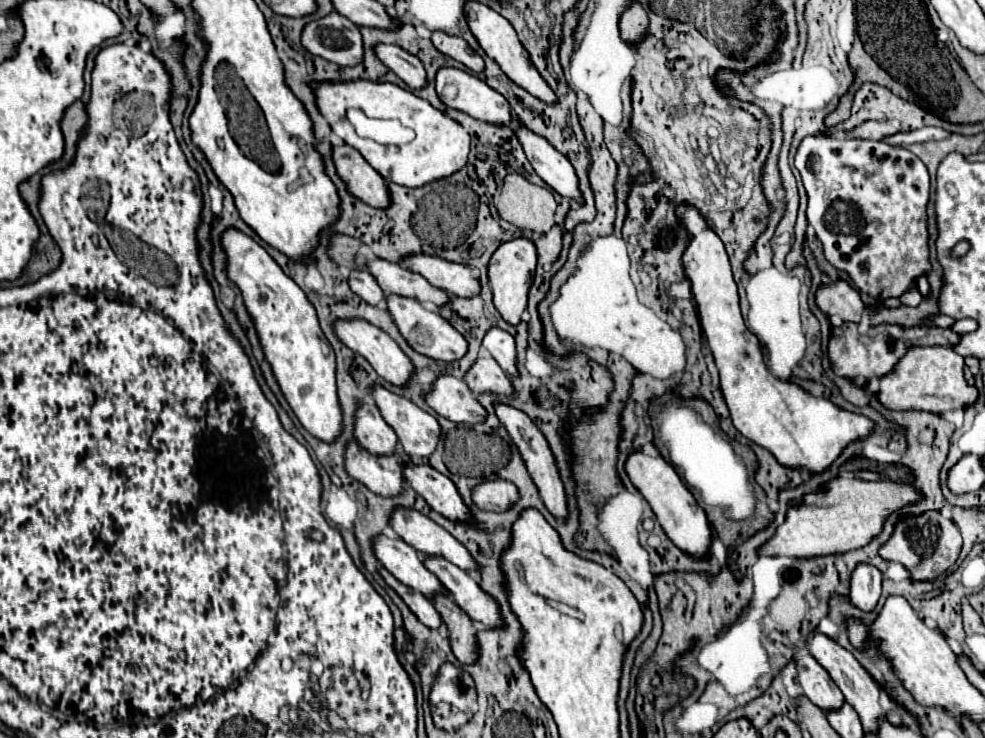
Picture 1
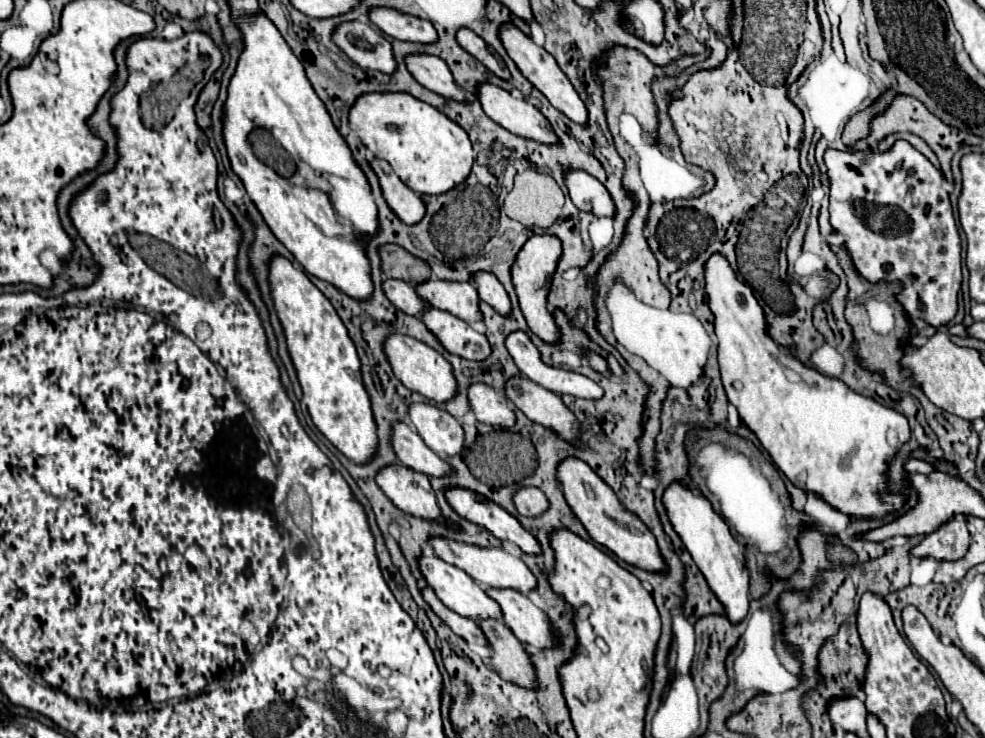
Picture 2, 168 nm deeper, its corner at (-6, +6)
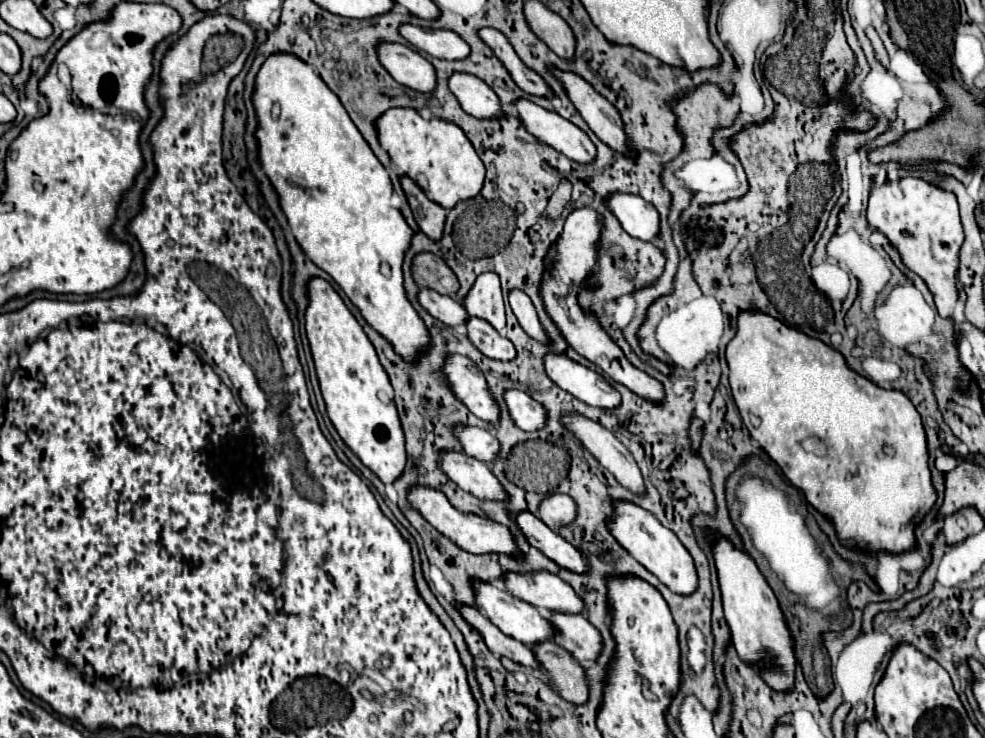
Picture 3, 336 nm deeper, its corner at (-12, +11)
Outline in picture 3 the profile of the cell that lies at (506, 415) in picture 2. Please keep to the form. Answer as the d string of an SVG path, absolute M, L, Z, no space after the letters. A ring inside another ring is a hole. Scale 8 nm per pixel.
M506 390L504 402L510 412L514 424L526 432L534 432L544 426L544 408L526 392L520 390Z

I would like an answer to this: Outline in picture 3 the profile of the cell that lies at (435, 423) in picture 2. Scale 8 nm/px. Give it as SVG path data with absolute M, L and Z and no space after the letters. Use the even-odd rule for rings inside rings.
M454 424L452 434L460 442L462 452L476 458L476 460L482 460L482 462L490 464L492 458L498 454L498 448L500 448L498 440L484 428Z

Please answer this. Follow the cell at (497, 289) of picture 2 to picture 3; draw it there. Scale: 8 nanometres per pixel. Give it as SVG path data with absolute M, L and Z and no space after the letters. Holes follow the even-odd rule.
M514 288L514 290L510 290L510 294L508 294L508 302L510 302L510 308L512 308L514 316L518 318L520 326L524 328L524 332L526 332L528 336L540 340L540 342L546 342L548 336L546 336L546 332L542 330L542 326L540 326L540 322L538 322L536 310L534 310L530 298L528 298L522 290Z

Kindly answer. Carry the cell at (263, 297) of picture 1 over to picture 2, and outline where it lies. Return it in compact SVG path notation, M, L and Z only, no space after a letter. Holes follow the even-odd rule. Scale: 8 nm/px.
M272 259L270 287L314 425L348 459L368 465L378 455L378 433L370 395L362 381L362 363L348 329L324 293L288 259Z

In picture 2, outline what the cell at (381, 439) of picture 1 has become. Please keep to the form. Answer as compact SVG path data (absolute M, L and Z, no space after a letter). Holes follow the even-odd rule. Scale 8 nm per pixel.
M396 423L394 425L394 449L396 455L400 457L400 463L424 473L428 477L448 477L454 473L454 467L450 465L450 461L438 457L424 441L418 433L414 433L406 423Z

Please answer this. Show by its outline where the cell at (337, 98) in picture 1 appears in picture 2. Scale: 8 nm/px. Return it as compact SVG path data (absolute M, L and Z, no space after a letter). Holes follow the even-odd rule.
M370 93L368 97L360 97L350 113L350 125L358 139L378 157L390 163L390 167L396 171L396 175L418 195L440 195L446 193L460 183L464 183L470 175L472 163L474 163L474 151L472 143L468 139L468 133L460 129L454 121L444 117L438 109L424 101L416 101L410 93Z

